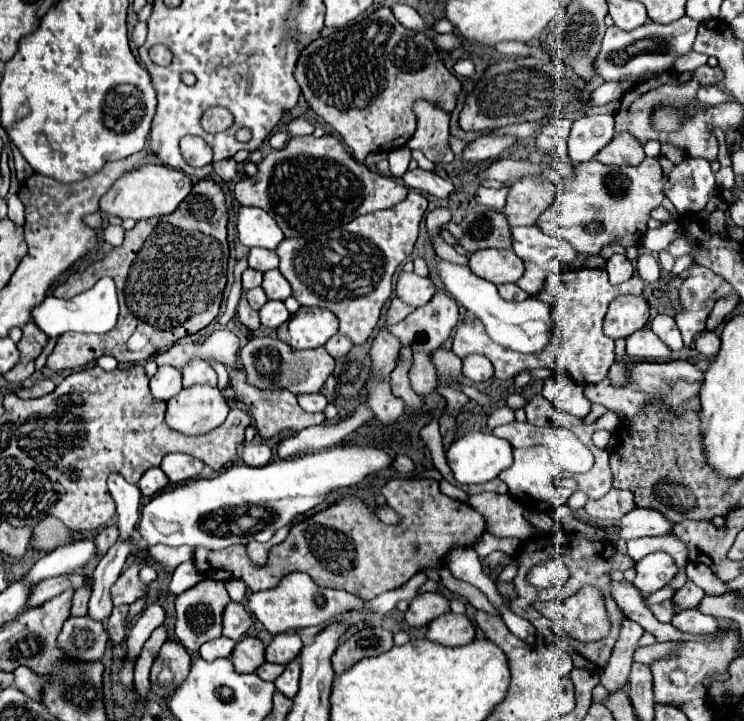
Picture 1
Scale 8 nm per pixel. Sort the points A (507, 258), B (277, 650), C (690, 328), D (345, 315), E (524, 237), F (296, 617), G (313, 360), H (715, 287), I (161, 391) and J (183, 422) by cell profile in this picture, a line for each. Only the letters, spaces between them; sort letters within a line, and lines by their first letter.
A
B
C H
D
E
F
G
I
J

